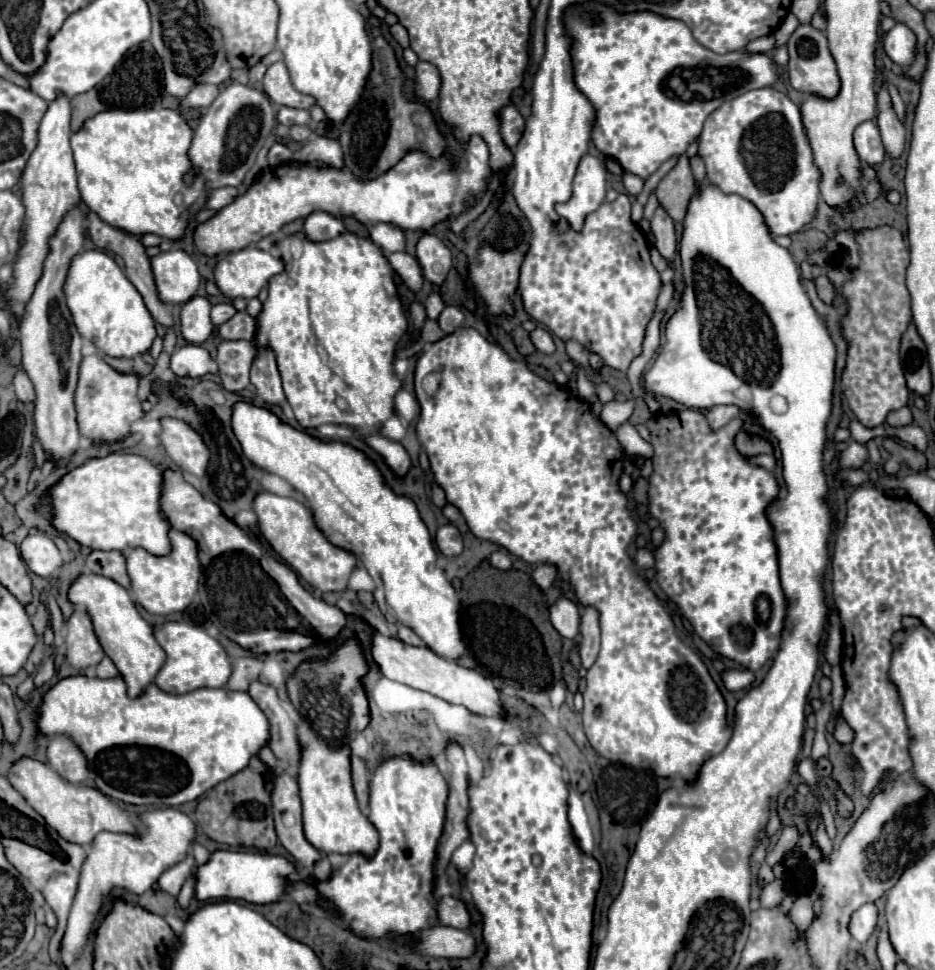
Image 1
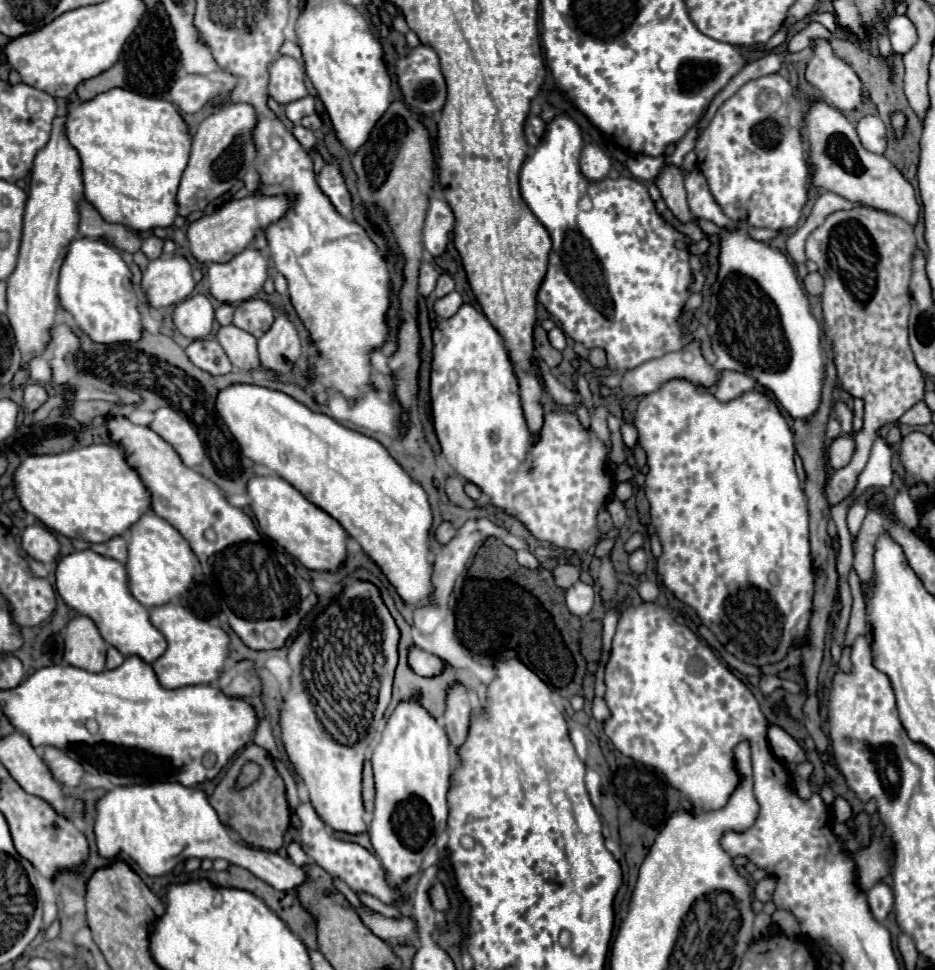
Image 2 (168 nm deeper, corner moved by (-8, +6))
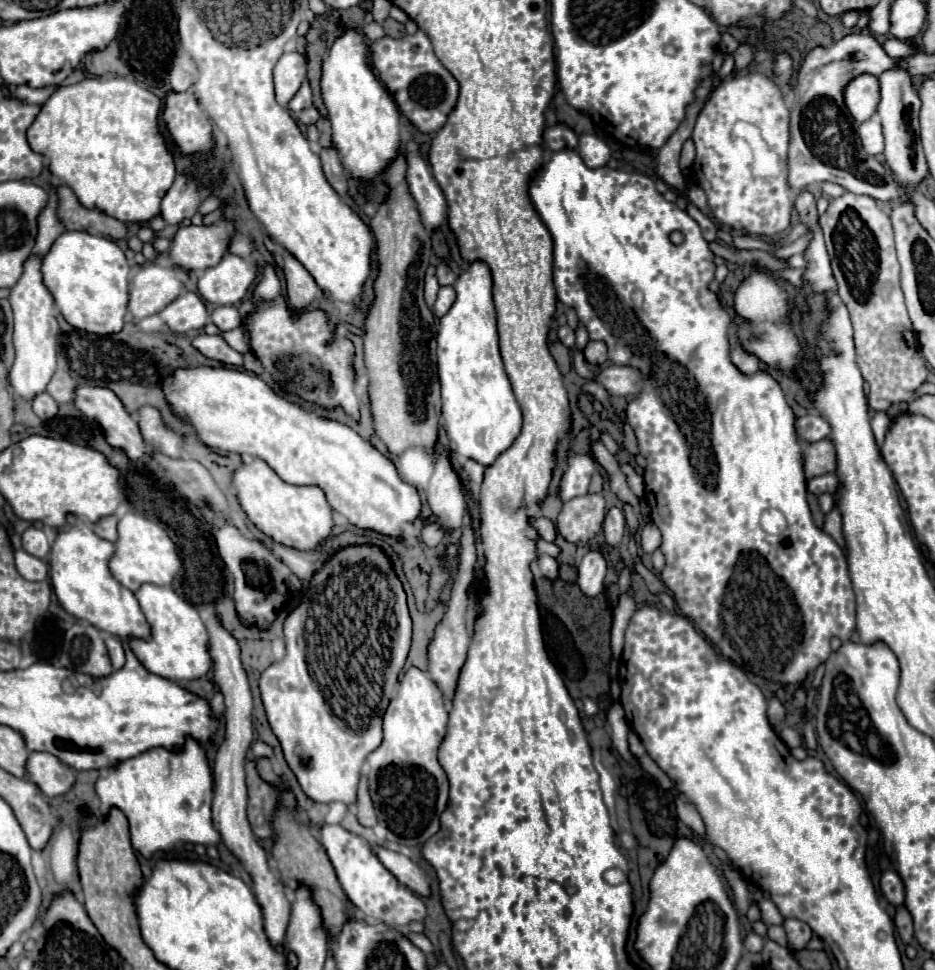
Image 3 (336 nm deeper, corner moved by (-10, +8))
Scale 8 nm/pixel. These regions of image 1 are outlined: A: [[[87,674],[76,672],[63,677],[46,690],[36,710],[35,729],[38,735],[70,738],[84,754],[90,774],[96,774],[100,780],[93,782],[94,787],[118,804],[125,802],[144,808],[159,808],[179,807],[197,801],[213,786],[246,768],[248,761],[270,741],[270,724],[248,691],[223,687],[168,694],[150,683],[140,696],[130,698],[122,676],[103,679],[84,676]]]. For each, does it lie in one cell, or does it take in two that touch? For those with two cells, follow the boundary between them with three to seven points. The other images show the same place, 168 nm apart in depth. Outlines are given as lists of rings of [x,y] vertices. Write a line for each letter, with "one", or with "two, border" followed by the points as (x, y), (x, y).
A: one

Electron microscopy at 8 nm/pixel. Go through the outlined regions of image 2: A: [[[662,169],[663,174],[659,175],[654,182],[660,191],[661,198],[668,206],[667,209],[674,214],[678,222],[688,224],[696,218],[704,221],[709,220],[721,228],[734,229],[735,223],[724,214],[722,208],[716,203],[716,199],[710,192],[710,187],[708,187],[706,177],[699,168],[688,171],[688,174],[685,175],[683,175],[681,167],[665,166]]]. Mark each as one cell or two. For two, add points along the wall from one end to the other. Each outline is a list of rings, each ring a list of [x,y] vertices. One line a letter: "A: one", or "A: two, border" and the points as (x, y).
A: two, border (685, 175), (683, 182), (686, 201), (689, 211), (695, 217)

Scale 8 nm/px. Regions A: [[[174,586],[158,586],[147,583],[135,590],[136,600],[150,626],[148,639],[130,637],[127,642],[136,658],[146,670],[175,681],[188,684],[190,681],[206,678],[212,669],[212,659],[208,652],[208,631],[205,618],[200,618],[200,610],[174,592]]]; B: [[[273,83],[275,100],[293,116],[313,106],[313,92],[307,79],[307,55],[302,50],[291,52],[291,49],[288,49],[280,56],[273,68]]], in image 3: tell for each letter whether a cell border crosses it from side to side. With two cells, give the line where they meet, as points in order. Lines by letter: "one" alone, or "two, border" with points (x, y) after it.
A: one
B: two, border (306, 79), (301, 82), (294, 95), (287, 102), (287, 108)

